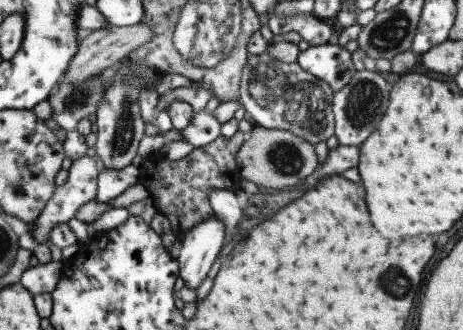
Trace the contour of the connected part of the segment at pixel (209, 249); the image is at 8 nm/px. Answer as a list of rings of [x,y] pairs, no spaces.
[[[221,217],[210,219],[186,233],[176,258],[186,287],[198,289],[208,277],[226,241],[226,223]]]

